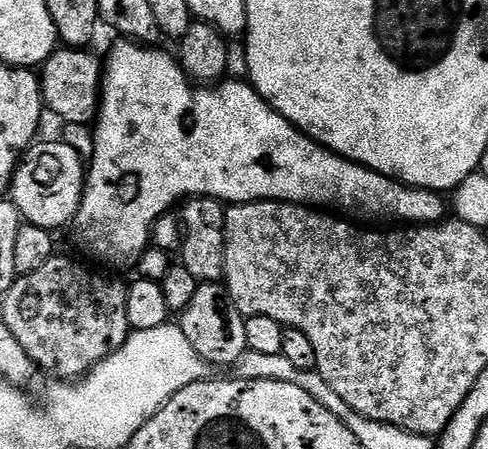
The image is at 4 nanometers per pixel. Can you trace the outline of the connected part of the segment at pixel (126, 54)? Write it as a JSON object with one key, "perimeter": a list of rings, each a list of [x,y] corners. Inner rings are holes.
{"perimeter":[[[119,43],[123,44],[112,50],[107,61],[107,93],[97,117],[99,149],[95,152],[95,165],[92,163],[89,168],[89,185],[77,217],[84,246],[105,263],[134,269],[152,243],[156,222],[172,211],[178,200],[188,198],[210,198],[231,206],[278,200],[334,210],[363,222],[399,220],[395,222],[407,226],[438,224],[448,215],[448,201],[446,204],[440,193],[402,184],[330,152],[290,124],[250,83],[227,78],[214,86],[199,86],[192,96],[187,96],[189,76],[176,57],[174,60],[159,46]]]}

